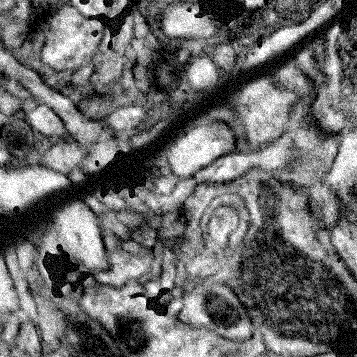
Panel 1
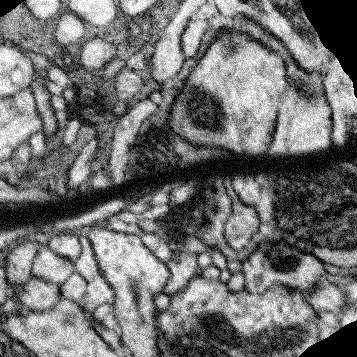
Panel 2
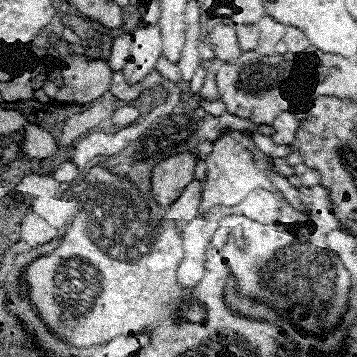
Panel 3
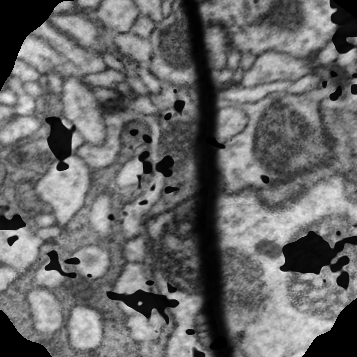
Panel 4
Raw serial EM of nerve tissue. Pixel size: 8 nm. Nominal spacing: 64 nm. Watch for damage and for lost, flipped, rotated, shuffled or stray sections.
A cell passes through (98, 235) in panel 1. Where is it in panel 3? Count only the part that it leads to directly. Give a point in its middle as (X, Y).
(260, 86)

